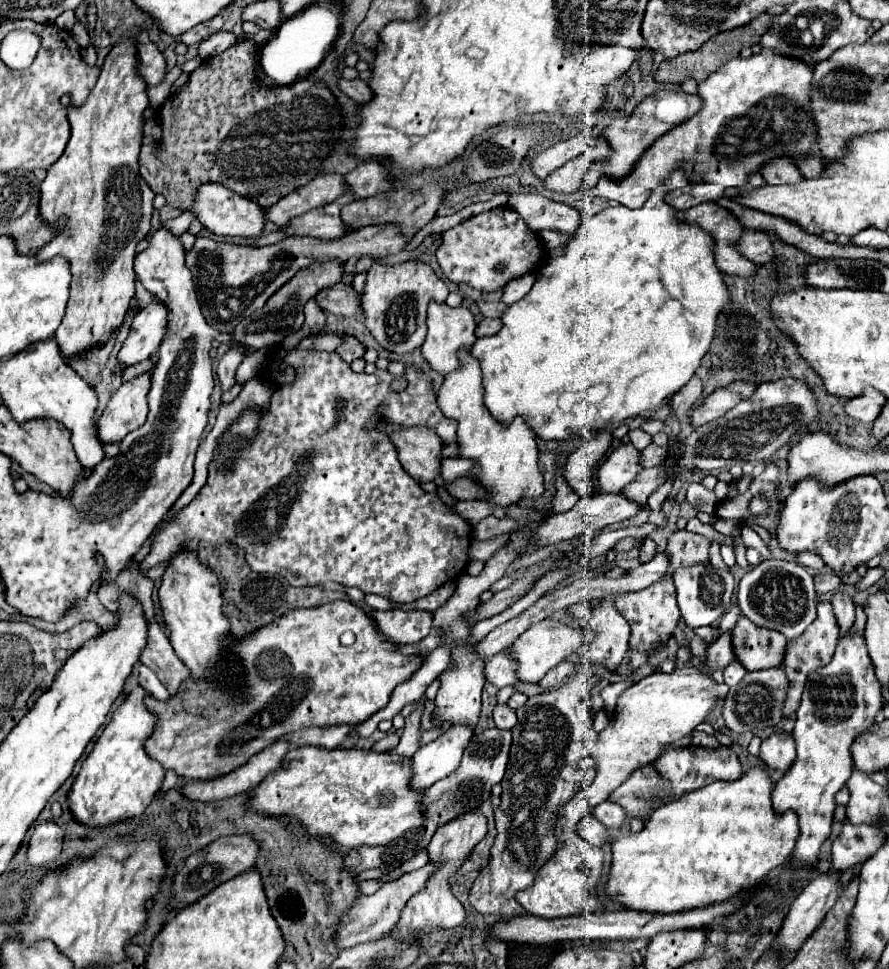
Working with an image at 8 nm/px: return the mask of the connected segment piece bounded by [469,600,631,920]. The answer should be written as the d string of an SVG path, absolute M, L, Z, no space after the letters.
M613 600L597 604L591 620L585 624L595 632L591 644L583 644L583 658L577 668L569 674L569 682L557 690L537 694L517 710L517 726L513 728L513 744L509 754L507 772L501 780L503 794L501 804L495 808L495 842L491 846L491 860L485 870L479 872L469 902L477 912L501 914L503 920L525 914L521 904L515 900L515 892L533 884L539 868L557 850L555 820L561 806L579 790L575 778L579 760L585 758L577 750L583 742L593 742L597 732L593 730L593 712L589 692L601 682L591 670L595 664L615 672L625 658L629 646L629 624L613 606Z

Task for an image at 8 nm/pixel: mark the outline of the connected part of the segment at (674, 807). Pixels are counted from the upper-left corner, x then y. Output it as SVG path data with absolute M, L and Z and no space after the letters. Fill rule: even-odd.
M753 766L735 782L713 782L659 806L639 834L615 834L611 838L613 860L605 894L627 910L675 914L705 908L755 888L773 868L789 858L799 836L797 814L785 812L777 816L771 806L771 790L769 776Z

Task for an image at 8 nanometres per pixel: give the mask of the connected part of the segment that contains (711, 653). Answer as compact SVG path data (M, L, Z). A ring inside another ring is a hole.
M727 632L717 642L709 644L703 664L709 668L709 672L715 672L715 670L723 670L731 660L735 660L735 654L731 648L731 636Z

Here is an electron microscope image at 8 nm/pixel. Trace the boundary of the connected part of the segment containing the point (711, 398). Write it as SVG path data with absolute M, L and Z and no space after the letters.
M733 382L725 388L717 388L697 408L693 408L691 426L701 426L701 424L707 424L707 422L723 416L737 402L749 398L755 392L755 388L757 388L755 384L745 384L745 382Z

